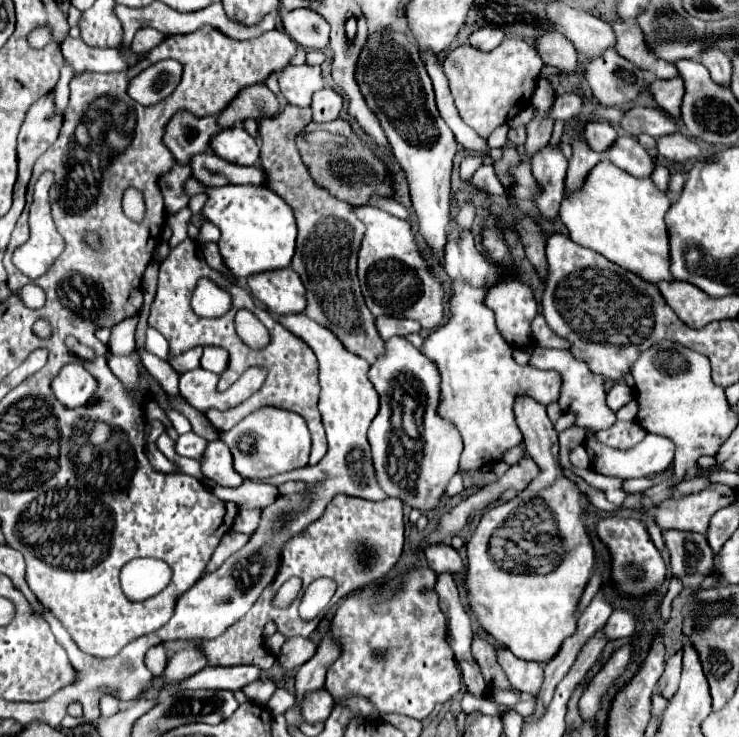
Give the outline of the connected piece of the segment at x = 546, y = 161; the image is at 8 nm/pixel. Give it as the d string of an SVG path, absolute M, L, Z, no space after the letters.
M558 145L542 147L532 159L534 177L542 185L542 197L538 197L538 209L544 219L554 219L564 197L564 179L566 179L568 161L562 155Z

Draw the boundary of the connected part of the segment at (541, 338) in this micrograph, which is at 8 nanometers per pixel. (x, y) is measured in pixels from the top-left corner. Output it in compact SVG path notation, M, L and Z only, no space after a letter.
M538 315L534 321L532 321L532 333L534 333L534 341L536 345L540 347L548 347L548 349L570 349L570 343L556 335L548 323L544 321L544 315Z

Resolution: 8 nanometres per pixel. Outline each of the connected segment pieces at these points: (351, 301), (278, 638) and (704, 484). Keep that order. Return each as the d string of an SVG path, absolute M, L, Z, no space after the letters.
M286 105L278 117L266 117L266 121L260 121L260 163L270 177L268 187L294 209L298 223L298 245L290 267L300 275L306 287L306 315L330 329L350 353L364 357L368 363L376 363L376 359L384 355L384 339L376 331L376 319L364 303L356 277L356 259L366 227L356 217L354 207L318 187L302 163L296 137L310 121L312 109L294 105Z
M277 631L265 641L265 645L267 648L269 648L268 650L273 656L278 657L285 641L285 637Z
M694 477L694 479L684 479L684 481L676 483L672 489L674 489L676 493L690 495L690 493L700 493L700 491L704 491L704 489L708 489L710 485L712 485L710 479L706 479L706 477Z

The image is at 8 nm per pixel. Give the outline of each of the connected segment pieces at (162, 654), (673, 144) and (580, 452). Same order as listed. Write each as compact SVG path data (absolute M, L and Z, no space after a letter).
M158 645L158 647L152 647L148 653L146 653L146 667L148 669L164 669L166 663L168 663L168 651L164 649L164 645Z
M672 133L670 137L658 139L658 153L670 161L692 161L700 155L700 151L700 145L690 137L684 137L682 133Z
M578 445L576 449L570 451L570 461L576 465L576 467L588 467L590 465L590 459L586 455L586 449L582 445Z

